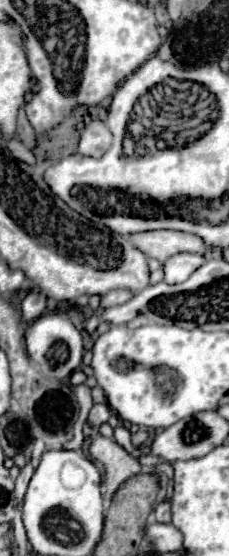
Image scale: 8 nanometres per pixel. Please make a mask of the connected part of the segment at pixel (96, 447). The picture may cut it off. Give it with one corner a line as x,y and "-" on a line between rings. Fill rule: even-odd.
96,435
92,439
90,455
92,455
92,459
100,461
106,469
106,493
104,493
106,501
112,499
116,489
126,479
130,479
130,477
134,477
142,471
138,459
128,455
126,449
120,447
114,439
108,439
108,437
102,437
102,435

